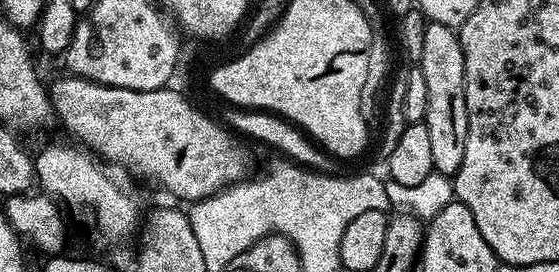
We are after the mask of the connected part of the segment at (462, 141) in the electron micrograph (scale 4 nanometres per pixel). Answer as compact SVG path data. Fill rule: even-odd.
M427 22L422 53L418 60L422 77L426 77L426 133L430 133L432 147L432 170L437 176L455 177L466 153L466 61L462 57L462 45L457 28L441 23Z

